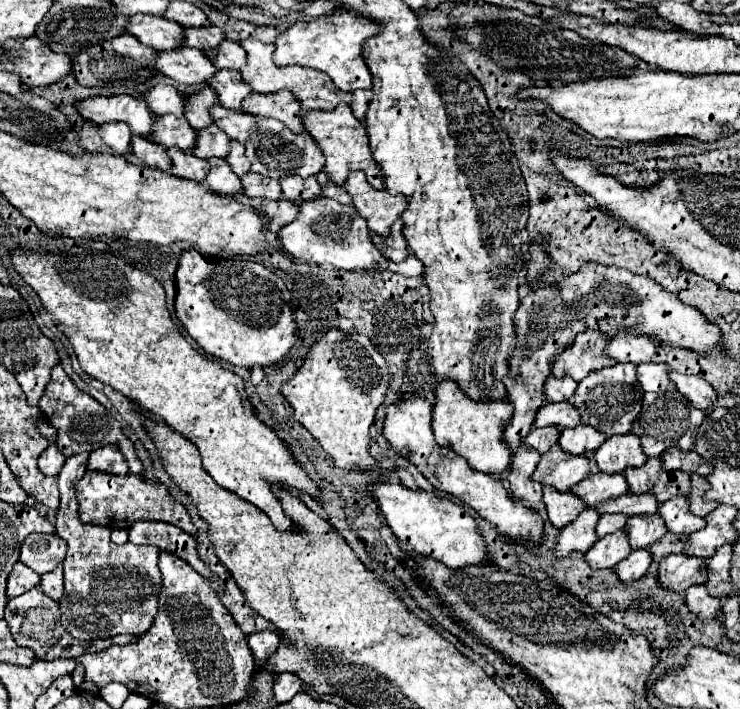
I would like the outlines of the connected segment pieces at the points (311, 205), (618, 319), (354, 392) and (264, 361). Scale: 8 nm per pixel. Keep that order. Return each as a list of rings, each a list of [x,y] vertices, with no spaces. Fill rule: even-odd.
[[[318,198],[300,204],[300,216],[296,222],[284,226],[280,230],[282,248],[294,258],[320,264],[334,266],[336,270],[374,270],[376,266],[384,266],[390,260],[380,254],[380,250],[372,244],[372,236],[362,216],[354,206],[338,204],[330,198]]]
[[[588,262],[578,272],[566,276],[560,284],[532,290],[526,298],[522,298],[520,308],[516,310],[518,344],[510,358],[510,376],[506,384],[508,400],[514,404],[514,416],[506,426],[504,440],[512,454],[516,452],[520,440],[530,432],[530,424],[546,400],[544,382],[550,376],[550,368],[556,356],[568,344],[572,344],[580,330],[584,330],[588,316],[594,316],[600,324],[600,330],[604,330],[608,336],[618,332],[632,332],[636,336],[646,334],[660,338],[668,346],[688,348],[696,354],[712,352],[714,346],[720,346],[722,340],[720,328],[708,322],[700,310],[680,302],[674,294],[662,290],[648,276],[636,276],[626,268],[608,268],[596,262]],[[514,374],[520,374],[524,382],[516,384],[512,380]]]
[[[330,330],[322,340],[318,340],[308,352],[302,368],[292,380],[282,386],[282,394],[292,404],[294,418],[320,442],[328,456],[334,458],[338,468],[348,470],[370,470],[380,462],[370,454],[370,426],[378,406],[384,402],[388,390],[388,366],[378,348],[364,334],[346,334],[342,330]]]
[[[184,250],[180,256],[180,264],[176,270],[176,314],[184,324],[186,332],[200,344],[204,352],[216,356],[224,362],[230,362],[238,368],[254,368],[254,366],[270,366],[280,362],[288,350],[296,344],[296,322],[290,304],[290,292],[284,282],[272,274],[262,264],[252,260],[208,260],[196,250]]]

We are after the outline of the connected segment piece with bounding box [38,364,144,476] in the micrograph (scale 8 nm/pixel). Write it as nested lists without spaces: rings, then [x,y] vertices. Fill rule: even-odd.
[[[60,364],[52,370],[52,378],[50,378],[50,382],[46,386],[46,392],[40,398],[38,406],[42,408],[42,412],[50,420],[50,424],[58,430],[56,444],[58,444],[58,448],[64,456],[72,456],[72,454],[84,452],[84,450],[90,452],[90,450],[96,450],[96,448],[102,448],[102,446],[108,446],[108,444],[120,444],[120,448],[124,452],[124,458],[128,460],[130,474],[142,476],[144,466],[142,466],[140,458],[136,456],[136,446],[122,432],[120,422],[114,416],[110,416],[110,412],[98,400],[94,400],[86,392],[78,390],[76,384],[68,378],[68,374],[64,372],[64,368]]]

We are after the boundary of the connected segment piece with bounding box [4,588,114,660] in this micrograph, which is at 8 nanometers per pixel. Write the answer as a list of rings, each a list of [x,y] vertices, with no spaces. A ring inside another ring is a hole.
[[[32,588],[20,596],[14,596],[8,600],[4,608],[4,620],[10,624],[10,632],[18,646],[32,648],[38,660],[54,660],[54,658],[78,658],[88,652],[100,652],[108,648],[114,640],[92,640],[92,642],[80,642],[72,638],[64,626],[60,624],[60,608],[58,602],[48,598],[42,590]]]

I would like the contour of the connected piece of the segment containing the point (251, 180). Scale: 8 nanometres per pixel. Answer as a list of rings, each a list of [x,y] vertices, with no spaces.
[[[248,172],[242,178],[242,186],[244,186],[244,194],[250,198],[268,198],[268,200],[282,198],[282,188],[280,188],[278,180],[264,178],[264,176],[254,174],[254,172]]]

